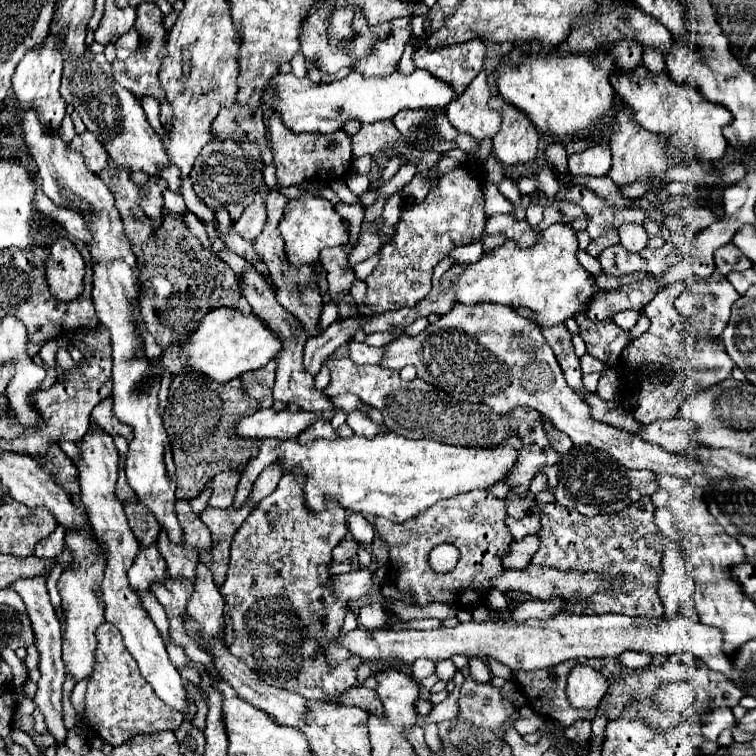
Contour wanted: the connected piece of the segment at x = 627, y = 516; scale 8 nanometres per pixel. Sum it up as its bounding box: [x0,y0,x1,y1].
[532,496,664,618]

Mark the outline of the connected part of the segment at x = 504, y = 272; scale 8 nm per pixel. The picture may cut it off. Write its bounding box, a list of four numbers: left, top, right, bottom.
[444,224,598,326]

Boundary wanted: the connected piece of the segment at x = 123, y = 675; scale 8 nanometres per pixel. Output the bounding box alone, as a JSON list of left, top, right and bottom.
[86,622,184,748]

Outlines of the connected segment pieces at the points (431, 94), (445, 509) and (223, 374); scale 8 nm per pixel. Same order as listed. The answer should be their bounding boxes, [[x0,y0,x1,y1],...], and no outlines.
[[268,66,458,134],[374,490,514,608],[162,308,282,382]]

